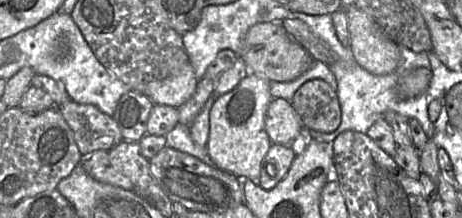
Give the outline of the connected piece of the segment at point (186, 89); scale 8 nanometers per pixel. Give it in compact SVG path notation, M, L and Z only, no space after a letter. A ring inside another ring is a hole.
M188 61L178 75L148 83L143 94L153 104L178 108L193 95L198 81L192 65Z

